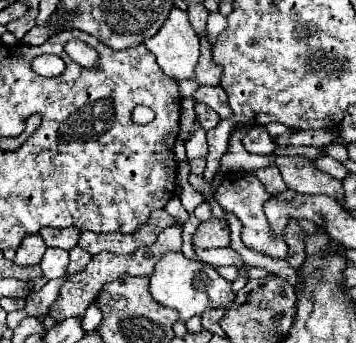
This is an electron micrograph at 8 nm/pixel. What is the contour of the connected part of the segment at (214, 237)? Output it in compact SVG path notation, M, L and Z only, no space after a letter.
M208 219L198 225L192 235L192 245L196 249L212 249L212 247L228 247L230 243L230 229L226 221Z

